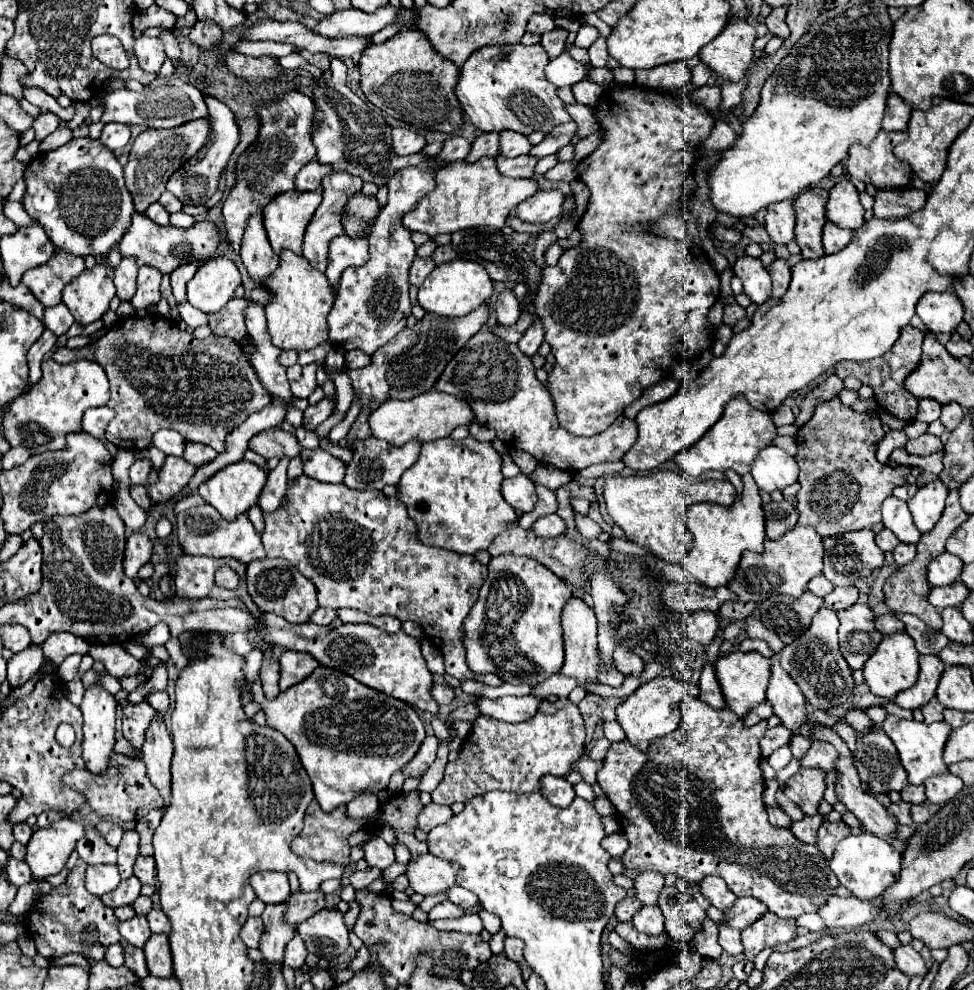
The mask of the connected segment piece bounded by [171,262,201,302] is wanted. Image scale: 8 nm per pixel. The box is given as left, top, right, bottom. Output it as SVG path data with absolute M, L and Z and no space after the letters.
M187 262L187 264L181 264L179 268L175 268L175 272L171 272L171 286L173 286L175 300L179 300L179 302L185 300L185 284L195 276L199 266L201 266L201 262Z

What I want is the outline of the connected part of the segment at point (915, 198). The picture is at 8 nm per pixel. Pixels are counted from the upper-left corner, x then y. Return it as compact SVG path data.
M915 186L877 190L873 212L877 218L901 218L923 208L923 204L925 204L925 190L919 190Z

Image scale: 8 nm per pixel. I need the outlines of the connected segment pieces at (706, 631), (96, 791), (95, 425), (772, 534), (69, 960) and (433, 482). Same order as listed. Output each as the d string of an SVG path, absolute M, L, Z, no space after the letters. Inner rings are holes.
M695 612L689 618L683 618L679 628L687 634L689 640L707 646L717 634L717 628L719 628L717 624L719 624L717 614L713 614L713 612Z
M113 752L111 764L107 764L107 772L93 774L87 770L75 770L63 778L63 784L75 788L77 792L83 792L87 796L87 802L99 816L115 822L137 822L153 808L163 810L165 804L163 798L159 796L159 790L147 780L145 770L147 766L143 764L141 754L133 758L133 756L123 756Z
M99 406L99 408L91 408L83 414L83 432L95 436L95 438L103 438L105 434L105 428L109 424L109 420L113 418L113 410L109 410L107 406Z
M769 502L763 506L767 520L767 538L777 540L797 524L797 512L789 502Z
M71 953L61 958L55 958L51 960L52 966L61 966L61 965L68 965L68 964L75 964L79 966L83 966L83 968L87 968L87 972L89 972L89 962L81 954Z
M441 438L435 442L425 442L421 446L417 462L399 480L397 496L407 506L411 520L417 524L417 536L423 544L457 554L477 554L479 550L487 550L493 538L509 524L517 522L515 510L501 496L501 482L501 456L493 450L489 442L479 442L475 438L453 442L451 438Z

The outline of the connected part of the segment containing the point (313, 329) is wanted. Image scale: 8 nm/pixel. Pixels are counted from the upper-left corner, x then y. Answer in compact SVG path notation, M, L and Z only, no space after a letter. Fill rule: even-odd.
M287 250L281 254L277 270L265 284L267 288L271 288L273 294L273 300L265 308L265 314L267 314L269 334L277 348L305 352L313 350L321 342L327 342L329 338L327 314L333 308L335 290L323 272L315 270L303 256L297 256Z

